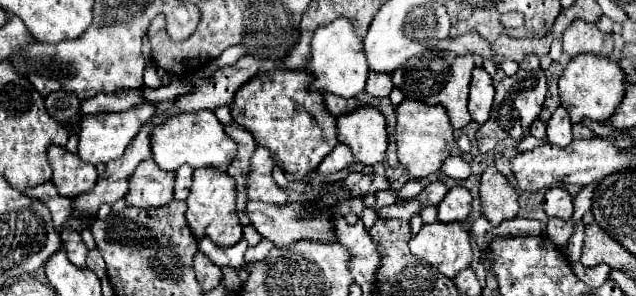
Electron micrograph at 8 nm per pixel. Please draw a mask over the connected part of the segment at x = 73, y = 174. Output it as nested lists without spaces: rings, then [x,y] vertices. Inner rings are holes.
[[[51,145],[47,149],[47,159],[53,169],[53,185],[63,197],[75,199],[77,195],[93,189],[97,181],[97,169],[83,163],[75,153],[69,153],[65,147]]]

